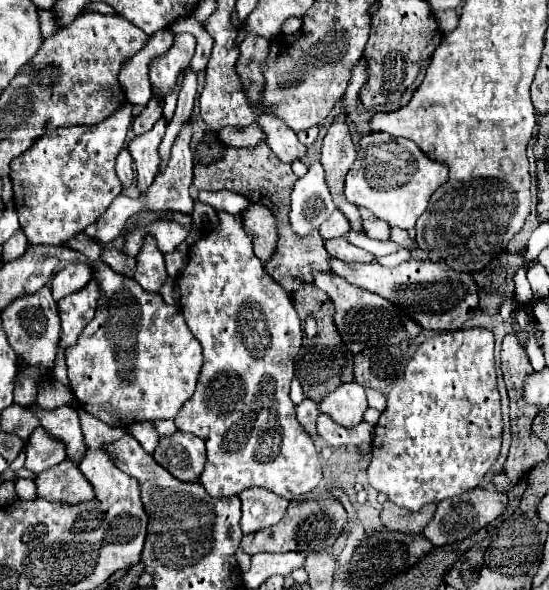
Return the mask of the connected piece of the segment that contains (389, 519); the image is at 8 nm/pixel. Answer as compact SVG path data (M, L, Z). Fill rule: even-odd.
M391 501L383 503L383 511L381 511L381 521L385 527L395 529L395 531L403 531L403 533L421 533L427 523L433 519L437 505L429 503L425 507L421 507L421 511L405 511L401 507L397 507Z

